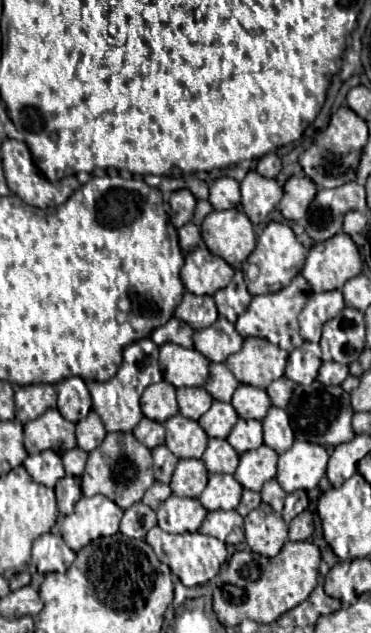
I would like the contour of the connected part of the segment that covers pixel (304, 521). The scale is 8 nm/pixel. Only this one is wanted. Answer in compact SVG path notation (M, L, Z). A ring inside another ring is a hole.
M306 509L298 517L292 519L288 531L289 540L304 541L312 535L312 531L314 531L314 527L312 527L312 513Z

